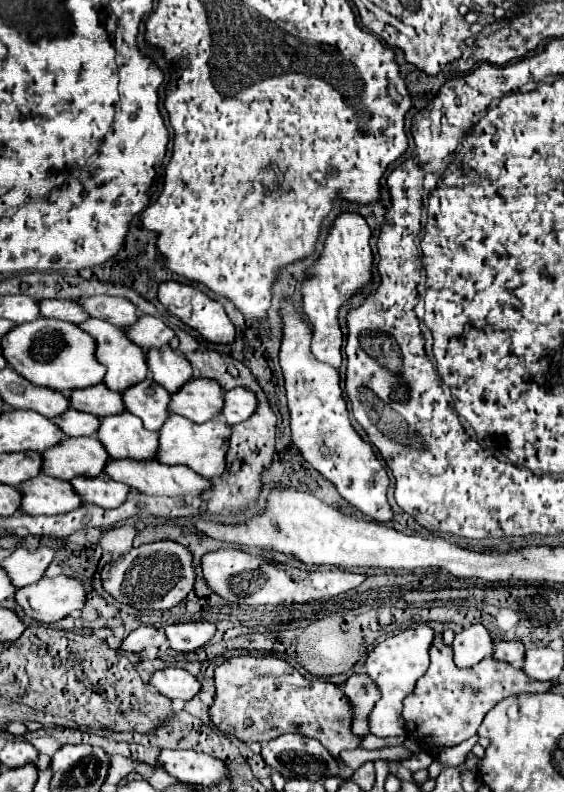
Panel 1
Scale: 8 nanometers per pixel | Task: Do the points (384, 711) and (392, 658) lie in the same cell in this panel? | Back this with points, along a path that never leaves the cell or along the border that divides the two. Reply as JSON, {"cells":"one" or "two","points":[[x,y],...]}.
{"cells":"one","points":[[388,686]]}

